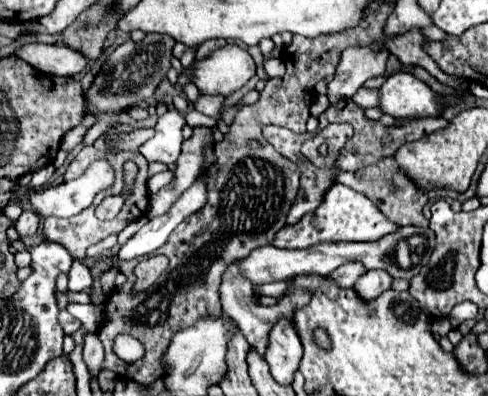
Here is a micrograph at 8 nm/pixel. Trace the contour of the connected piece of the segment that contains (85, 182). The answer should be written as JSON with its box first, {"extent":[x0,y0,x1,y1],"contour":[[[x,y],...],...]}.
{"extent":[31,160,115,218],"contour":[[[95,160],[79,178],[47,188],[45,192],[33,192],[31,206],[43,218],[47,216],[69,218],[89,208],[93,204],[93,198],[101,190],[111,188],[113,184],[115,184],[113,166],[107,160]]]}

